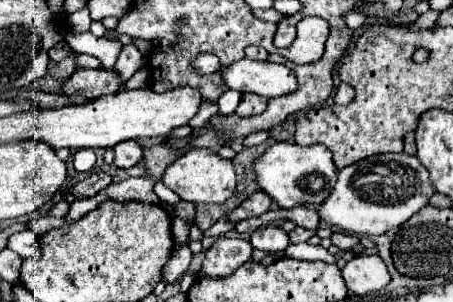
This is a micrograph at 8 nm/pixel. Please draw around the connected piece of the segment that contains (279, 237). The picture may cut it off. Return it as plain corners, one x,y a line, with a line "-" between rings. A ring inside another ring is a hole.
263,227
251,233
249,243
253,245
253,249
277,253
277,251
285,251
285,247
289,245
289,235
279,227

